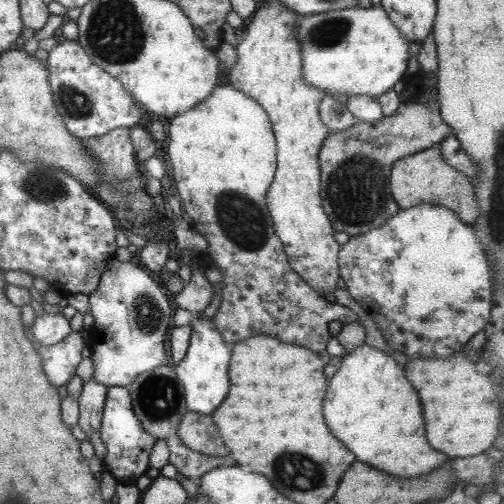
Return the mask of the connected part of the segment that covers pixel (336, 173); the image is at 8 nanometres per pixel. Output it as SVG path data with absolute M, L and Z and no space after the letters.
M417 72L411 78L404 80L403 89L398 96L399 106L393 114L381 116L377 122L355 120L345 130L328 132L318 152L319 193L322 209L334 231L345 232L349 237L364 234L372 228L381 226L390 216L400 211L389 190L389 174L393 162L397 158L415 154L435 143L440 143L447 135L452 134L449 126L441 120L438 96L433 86L435 86L435 73Z

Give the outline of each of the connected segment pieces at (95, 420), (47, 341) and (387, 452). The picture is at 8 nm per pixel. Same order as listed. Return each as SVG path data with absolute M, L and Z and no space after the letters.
M91 377L82 384L78 396L78 425L85 436L97 434L102 418L102 407L105 405L106 386Z
M43 312L35 315L31 327L27 328L39 345L51 346L63 340L70 332L69 320L59 313Z
M364 343L343 353L323 400L323 418L331 434L355 454L358 462L374 470L411 478L427 474L448 460L427 446L419 398L389 352Z

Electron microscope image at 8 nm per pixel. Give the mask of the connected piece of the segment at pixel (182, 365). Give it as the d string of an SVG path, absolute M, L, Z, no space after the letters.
M202 313L194 314L189 325L191 334L185 357L173 366L173 372L181 382L186 411L210 416L221 405L229 390L228 360L233 343L222 340L221 334L213 328L211 319L204 317Z

